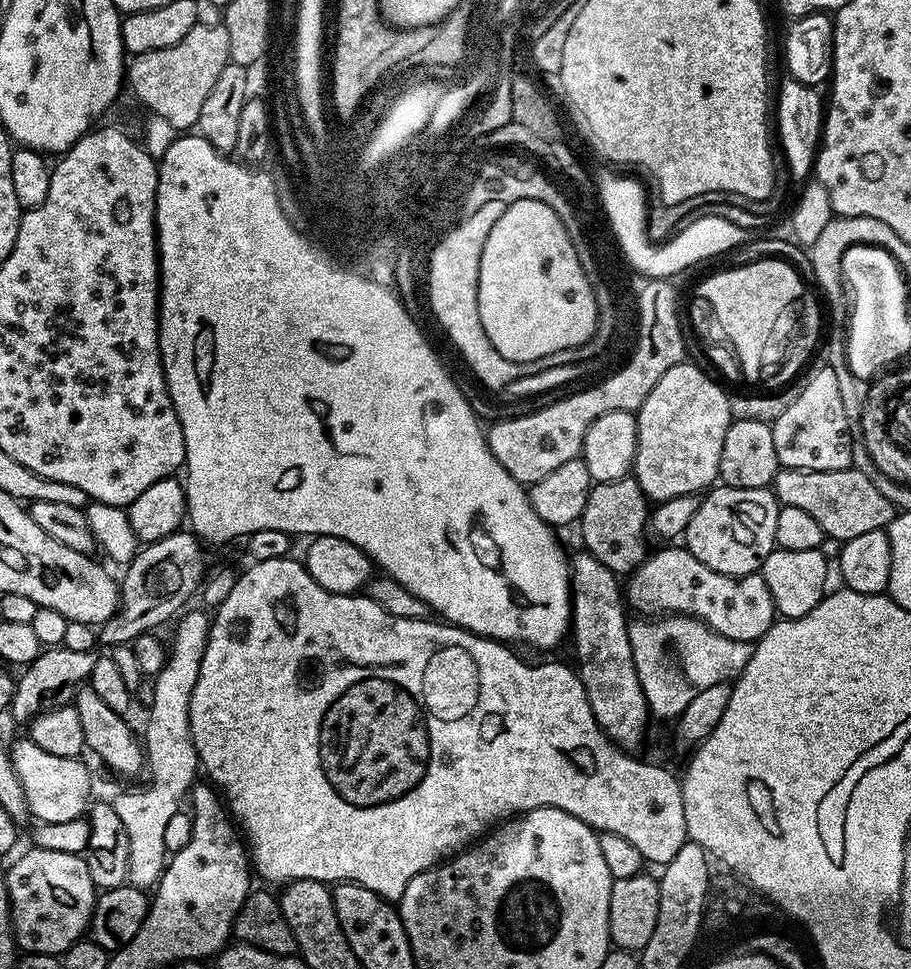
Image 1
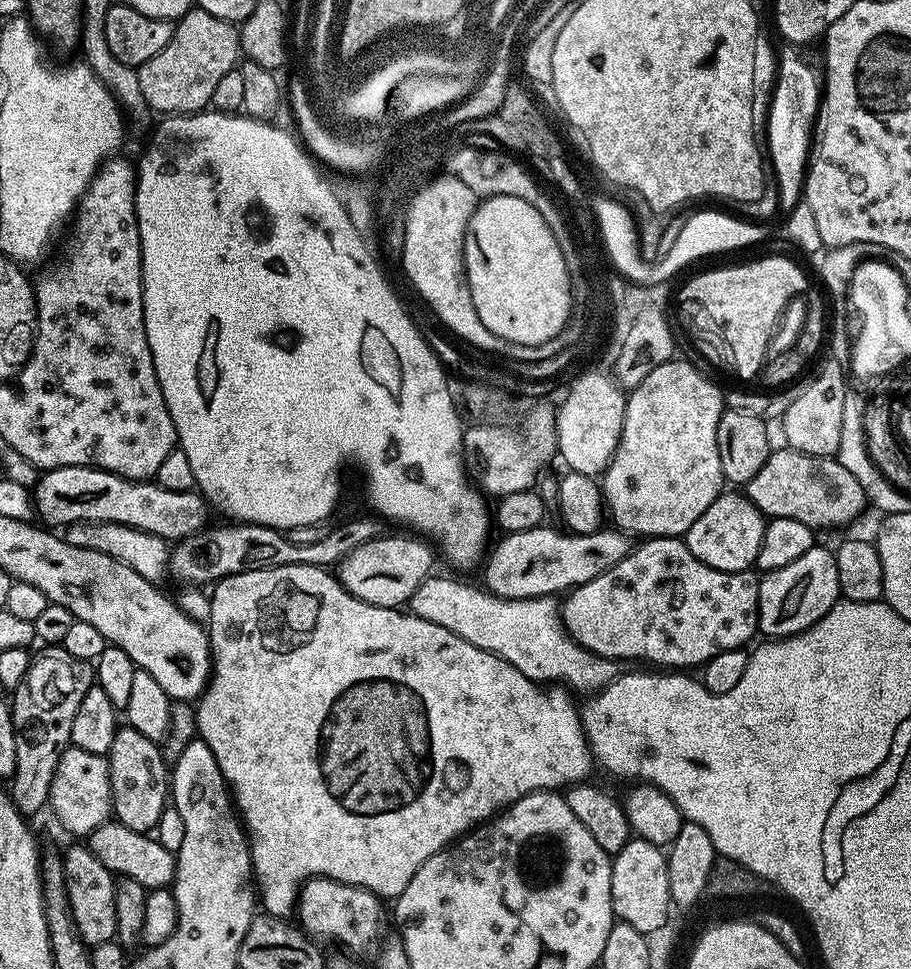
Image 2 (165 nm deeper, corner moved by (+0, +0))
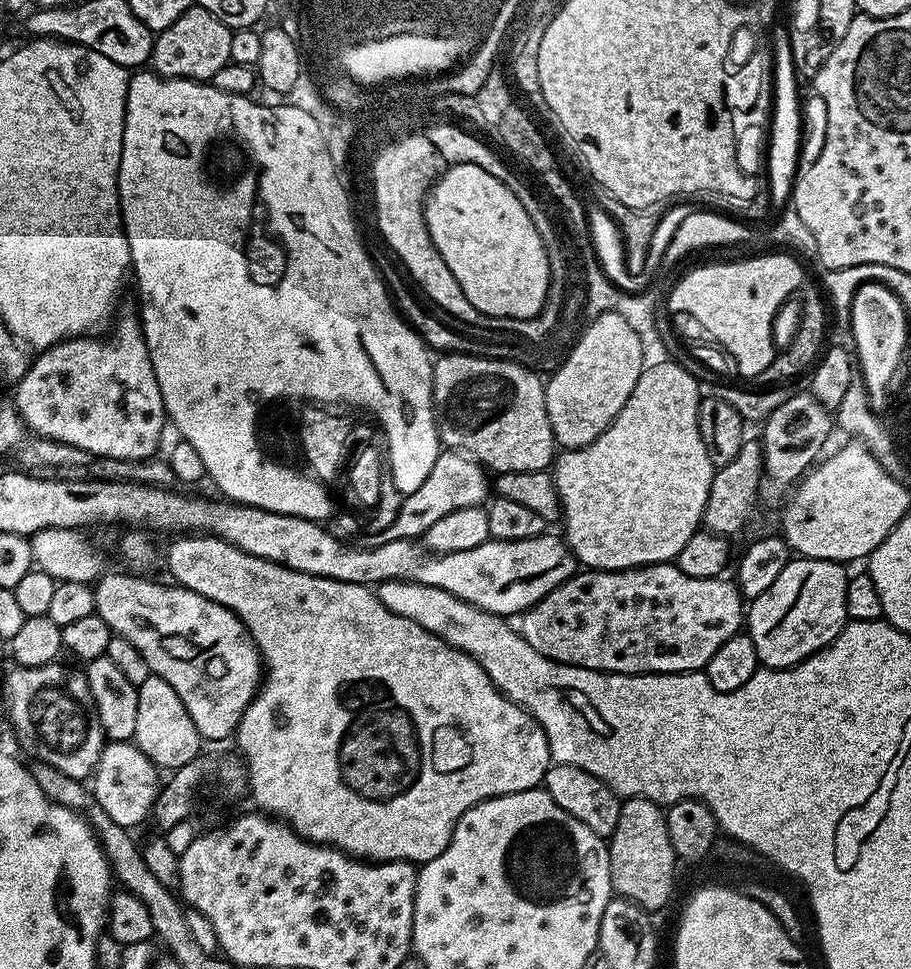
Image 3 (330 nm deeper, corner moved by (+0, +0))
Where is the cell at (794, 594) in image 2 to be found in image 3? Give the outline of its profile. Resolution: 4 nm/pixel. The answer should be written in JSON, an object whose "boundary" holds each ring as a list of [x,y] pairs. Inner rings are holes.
{"boundary":[[[793,558],[788,561],[786,570],[766,591],[758,594],[746,608],[746,635],[754,642],[758,658],[765,668],[792,668],[810,658],[816,652],[834,642],[844,625],[849,623],[846,614],[846,586],[850,575],[843,563],[834,560],[805,560]]]}

